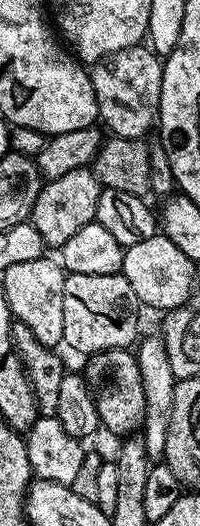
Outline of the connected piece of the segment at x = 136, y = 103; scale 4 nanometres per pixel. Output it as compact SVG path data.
M138 46L135 48L124 48L115 53L114 56L110 56L100 62L94 63L91 68L91 86L95 90L97 95L97 114L100 123L106 124L110 129L108 130L112 135L122 136L128 140L140 140L142 138L148 137L148 132L154 131L155 125L159 120L159 113L161 111L161 91L163 90L163 60L162 57L158 56L156 52L152 50L149 46Z

